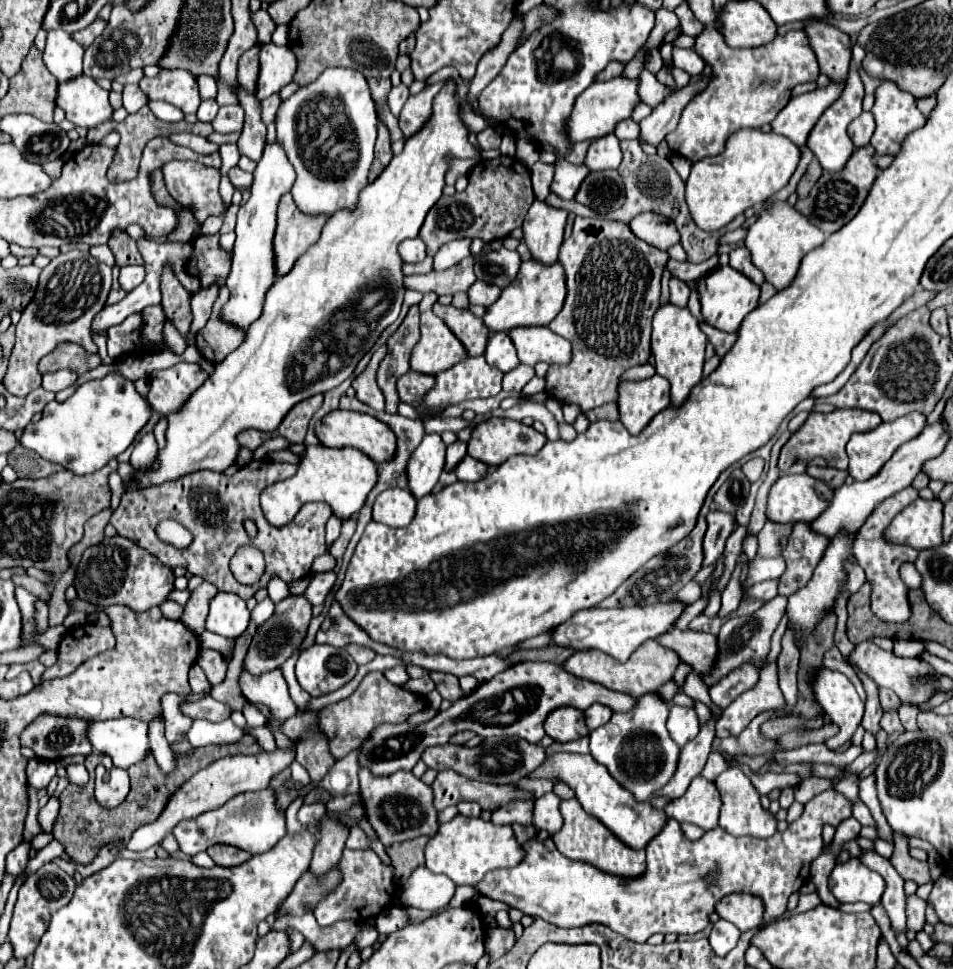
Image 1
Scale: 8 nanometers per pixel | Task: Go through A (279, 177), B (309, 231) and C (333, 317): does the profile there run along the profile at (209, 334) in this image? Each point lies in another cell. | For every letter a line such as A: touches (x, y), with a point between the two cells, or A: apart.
A: touches (224, 306)
B: apart
C: touches (234, 350)

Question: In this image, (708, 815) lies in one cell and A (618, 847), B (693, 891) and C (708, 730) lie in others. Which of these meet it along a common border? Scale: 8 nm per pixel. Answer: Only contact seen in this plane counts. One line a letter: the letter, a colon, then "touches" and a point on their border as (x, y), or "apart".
A: apart
B: touches (674, 819)
C: touches (686, 788)

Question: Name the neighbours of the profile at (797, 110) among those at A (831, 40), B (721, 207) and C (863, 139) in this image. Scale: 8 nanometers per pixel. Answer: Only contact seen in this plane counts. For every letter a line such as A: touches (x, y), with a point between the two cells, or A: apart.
A: touches (837, 82)
B: touches (786, 137)
C: apart

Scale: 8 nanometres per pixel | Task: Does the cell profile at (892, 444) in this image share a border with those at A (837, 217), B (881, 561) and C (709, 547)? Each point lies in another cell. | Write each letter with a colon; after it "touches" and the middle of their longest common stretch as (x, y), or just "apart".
A: apart
B: apart
C: apart

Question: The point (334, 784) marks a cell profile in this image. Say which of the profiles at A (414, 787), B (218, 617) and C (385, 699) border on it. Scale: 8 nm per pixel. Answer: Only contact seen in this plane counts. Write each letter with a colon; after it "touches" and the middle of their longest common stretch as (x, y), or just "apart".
A: touches (359, 780)
B: apart
C: touches (349, 752)

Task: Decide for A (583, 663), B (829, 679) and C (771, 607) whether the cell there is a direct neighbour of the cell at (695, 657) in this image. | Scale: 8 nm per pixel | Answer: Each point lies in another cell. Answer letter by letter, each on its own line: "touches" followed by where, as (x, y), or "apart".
A: touches (670, 649)
B: apart
C: touches (716, 656)

